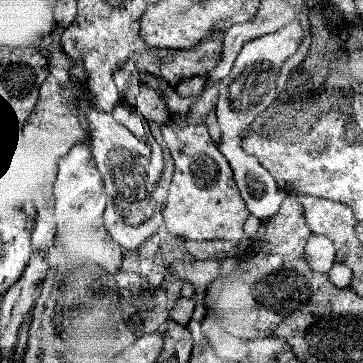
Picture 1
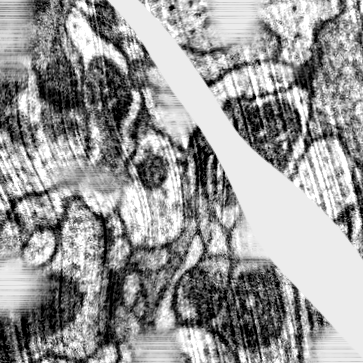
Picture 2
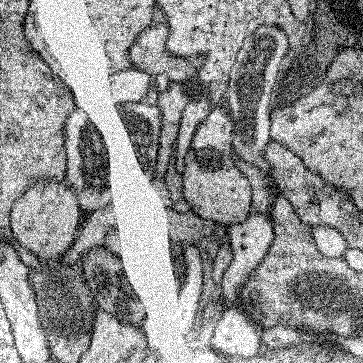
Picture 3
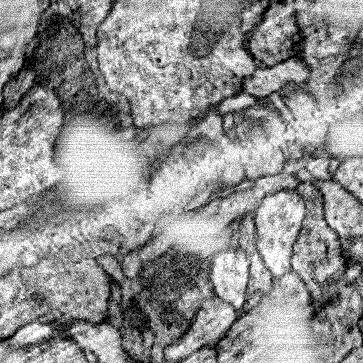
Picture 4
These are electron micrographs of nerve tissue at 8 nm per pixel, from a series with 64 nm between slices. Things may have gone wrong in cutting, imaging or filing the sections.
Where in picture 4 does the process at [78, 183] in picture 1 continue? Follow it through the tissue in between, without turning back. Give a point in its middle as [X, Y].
[279, 220]

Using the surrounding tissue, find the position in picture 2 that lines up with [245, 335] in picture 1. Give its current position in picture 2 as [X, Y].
[79, 356]

